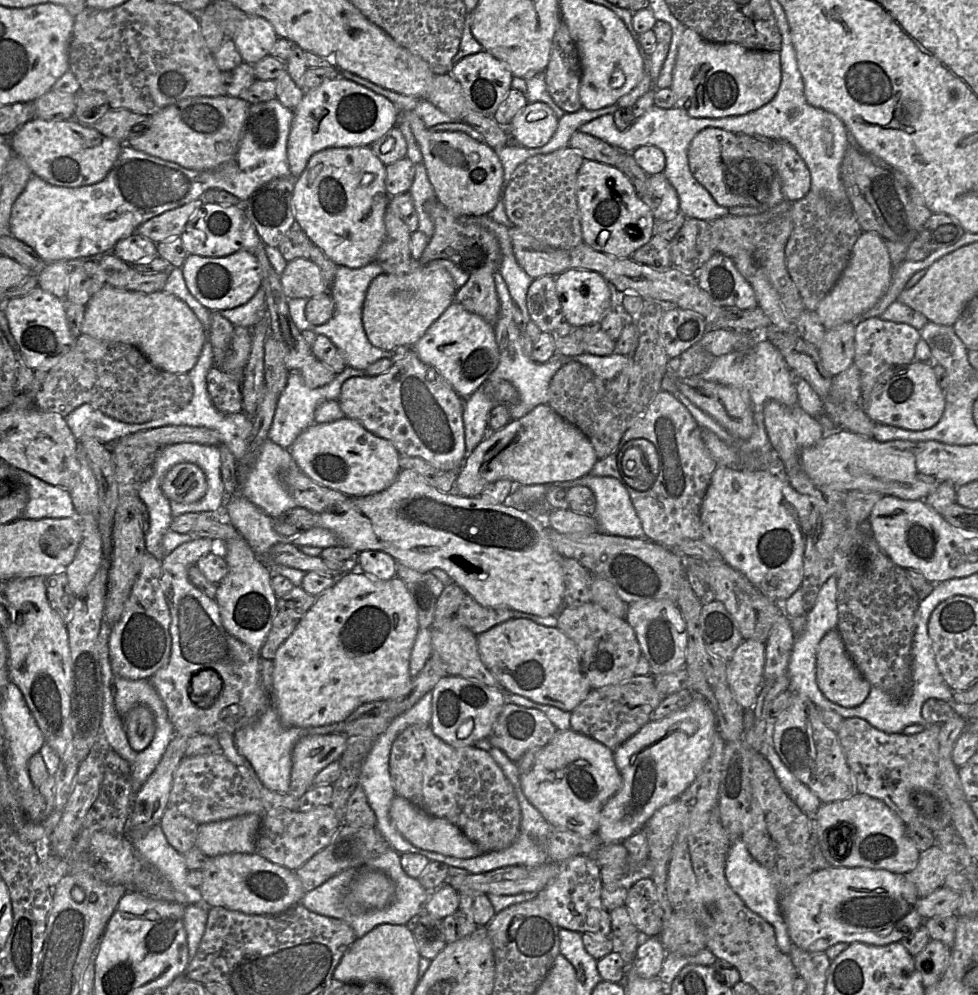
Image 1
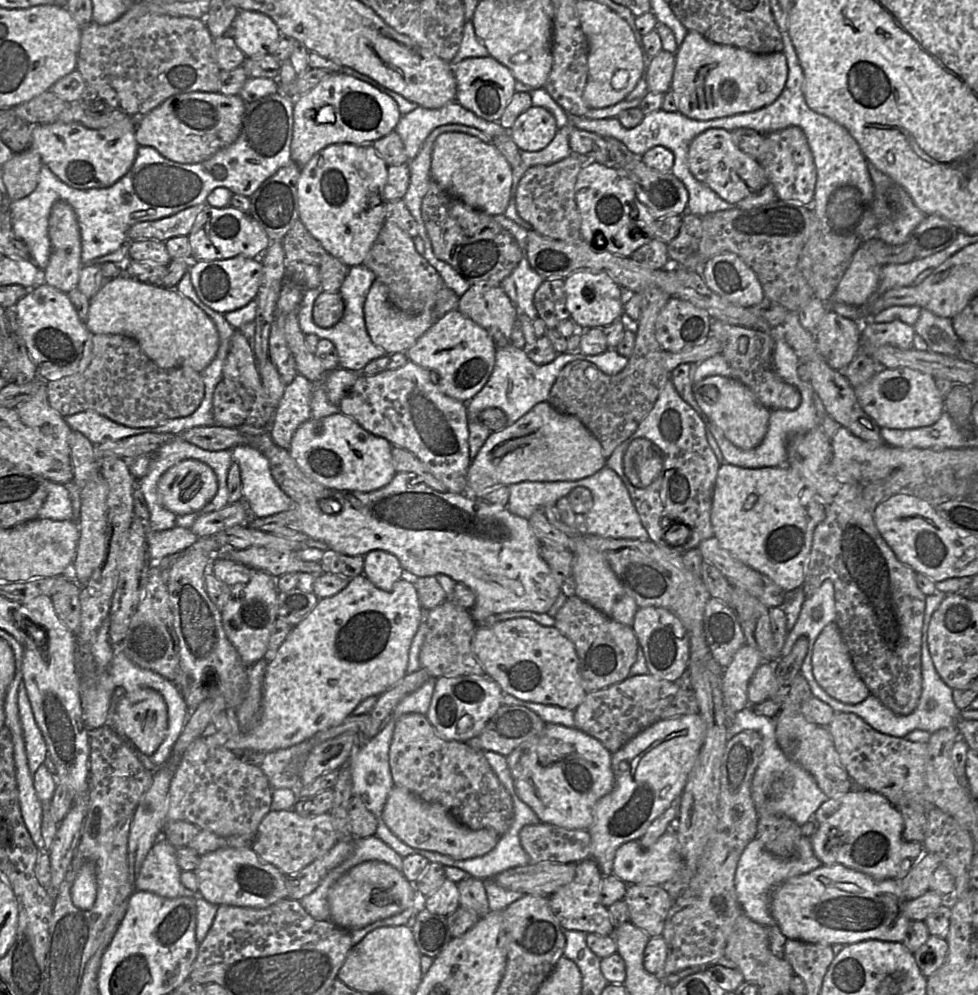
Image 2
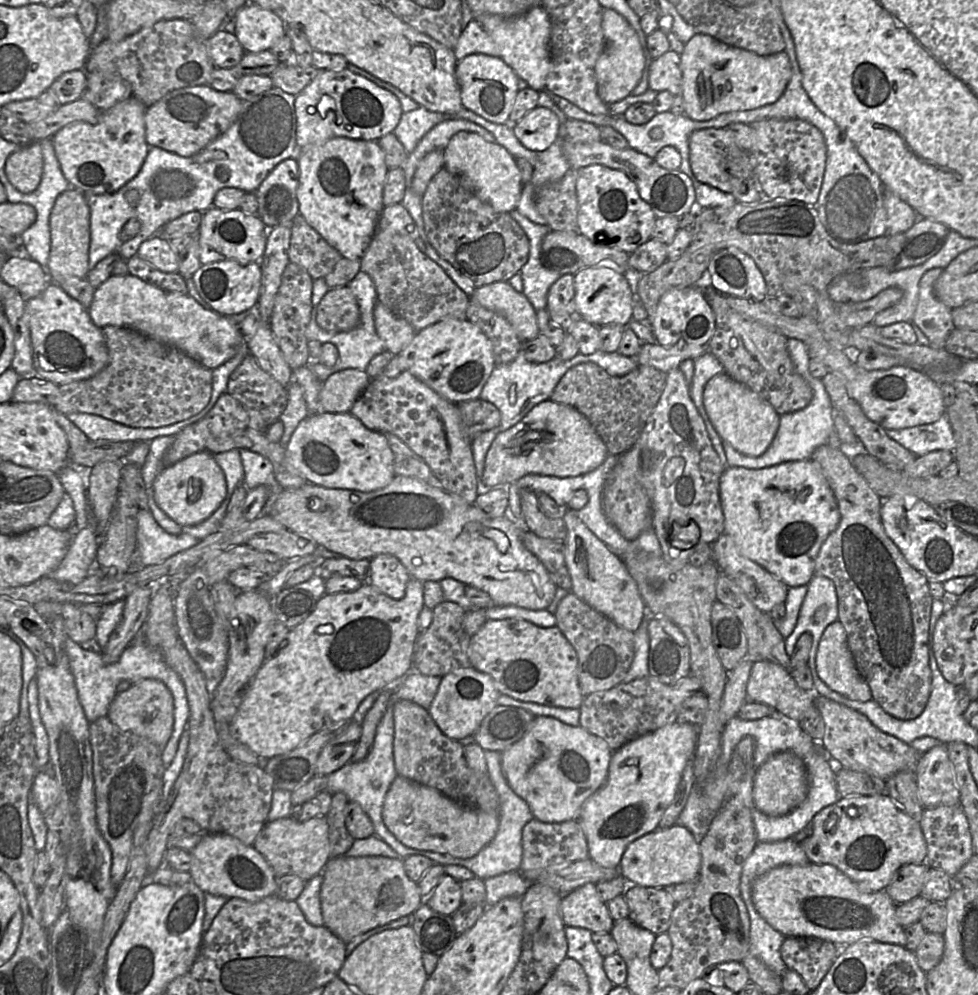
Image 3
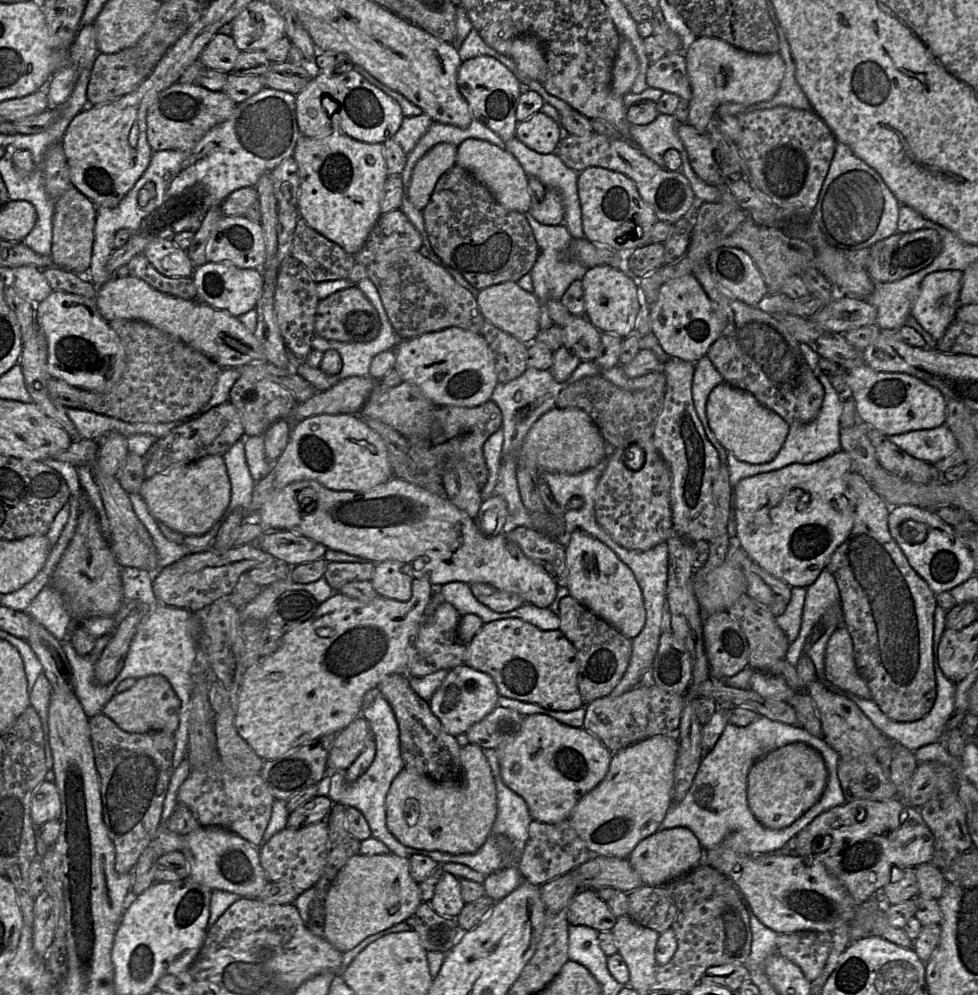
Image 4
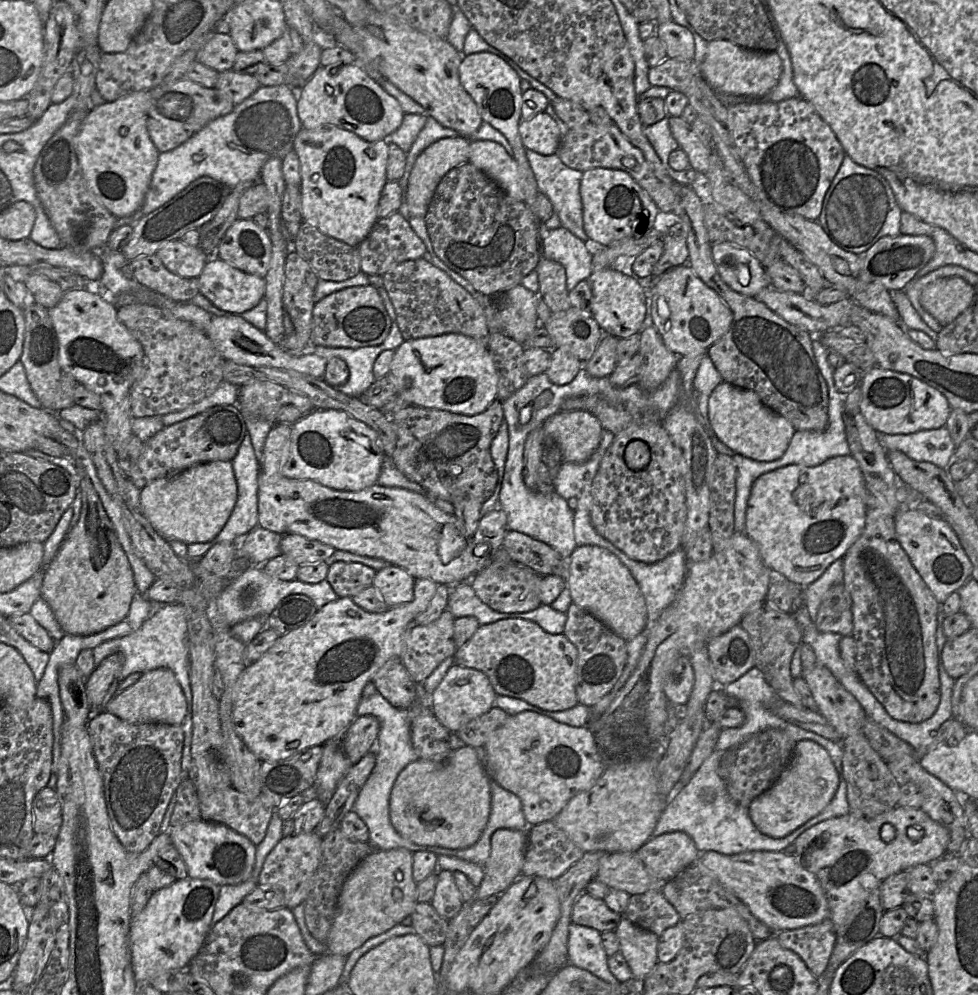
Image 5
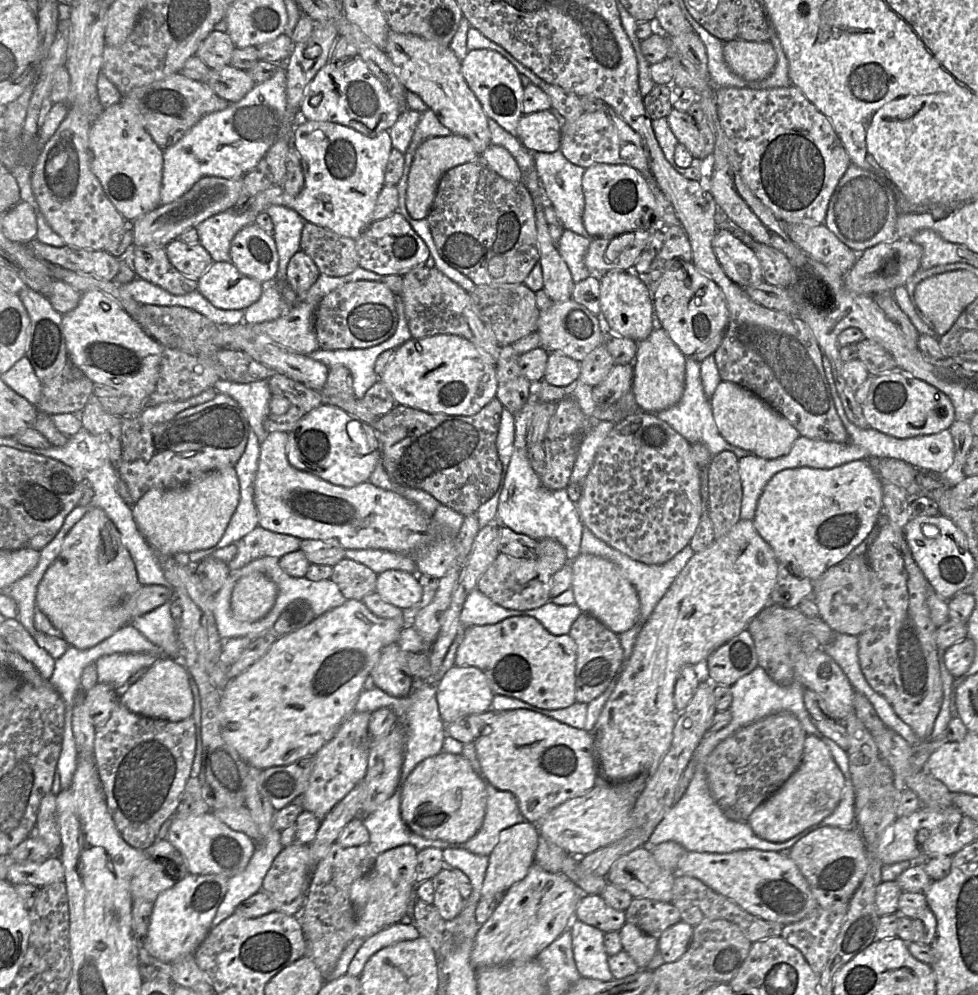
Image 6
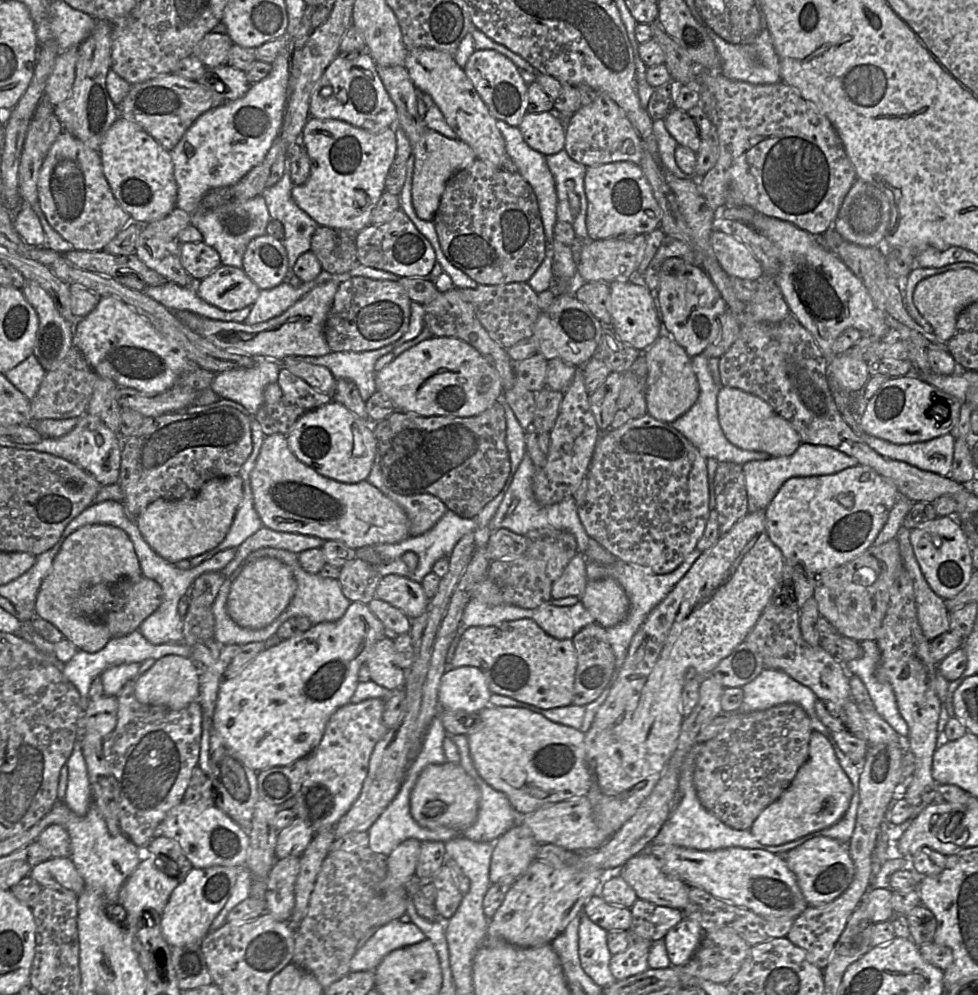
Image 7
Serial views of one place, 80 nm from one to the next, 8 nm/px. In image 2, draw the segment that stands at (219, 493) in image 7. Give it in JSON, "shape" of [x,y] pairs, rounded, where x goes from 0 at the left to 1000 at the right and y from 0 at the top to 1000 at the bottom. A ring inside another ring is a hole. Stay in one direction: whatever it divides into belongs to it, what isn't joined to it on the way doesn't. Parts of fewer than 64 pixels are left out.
{"shape":[[[187,462],[172,471],[162,483],[167,509],[180,519],[206,513],[221,497],[222,478],[212,466]]]}

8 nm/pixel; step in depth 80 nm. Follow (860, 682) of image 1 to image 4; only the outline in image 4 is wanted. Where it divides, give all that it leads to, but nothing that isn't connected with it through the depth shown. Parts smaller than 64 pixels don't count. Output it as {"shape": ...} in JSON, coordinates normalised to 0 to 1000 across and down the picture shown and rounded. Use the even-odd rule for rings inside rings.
{"shape":[[[863,628],[856,630],[845,649],[844,678],[846,683],[861,693],[890,703],[891,695],[876,674],[872,646]]]}

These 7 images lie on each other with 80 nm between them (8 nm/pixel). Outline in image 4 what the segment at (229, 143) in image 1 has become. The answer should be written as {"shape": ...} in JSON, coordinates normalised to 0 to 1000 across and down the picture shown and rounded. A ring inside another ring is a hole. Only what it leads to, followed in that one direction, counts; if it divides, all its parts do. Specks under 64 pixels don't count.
{"shape":[[[178,83],[162,95],[150,112],[150,142],[156,152],[193,151],[214,131],[233,120],[241,106],[228,91],[216,91],[200,83]]]}

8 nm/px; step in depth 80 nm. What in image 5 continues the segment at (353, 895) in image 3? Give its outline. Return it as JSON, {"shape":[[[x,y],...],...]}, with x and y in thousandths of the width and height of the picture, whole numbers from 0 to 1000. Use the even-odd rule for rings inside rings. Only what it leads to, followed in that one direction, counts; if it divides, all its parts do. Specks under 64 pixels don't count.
{"shape":[[[406,852],[400,854],[384,854],[381,855],[379,858],[375,859],[356,879],[354,884],[352,885],[344,911],[344,918],[338,930],[338,933],[335,938],[335,942],[333,945],[333,952],[335,958],[345,959],[354,962],[357,960],[362,954],[368,952],[371,948],[373,948],[376,944],[388,940],[390,938],[395,937],[396,935],[400,934],[406,929],[409,929],[411,925],[416,922],[420,921],[424,910],[426,909],[426,888],[421,879],[421,869],[422,869],[422,856],[414,853],[414,852]]]}

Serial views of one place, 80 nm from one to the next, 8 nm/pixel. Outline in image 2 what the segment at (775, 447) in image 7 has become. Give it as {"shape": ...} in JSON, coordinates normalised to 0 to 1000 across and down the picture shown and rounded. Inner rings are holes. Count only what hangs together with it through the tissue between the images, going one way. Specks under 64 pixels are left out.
{"shape":[[[731,377],[709,385],[708,391],[714,408],[748,446],[768,452],[779,444],[785,432],[787,411],[780,408],[762,386],[749,379]]]}

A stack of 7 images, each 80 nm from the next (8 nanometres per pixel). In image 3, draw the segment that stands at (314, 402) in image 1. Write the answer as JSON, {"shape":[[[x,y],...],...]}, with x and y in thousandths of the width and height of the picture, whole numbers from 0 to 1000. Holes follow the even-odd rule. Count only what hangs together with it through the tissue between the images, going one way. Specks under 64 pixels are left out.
{"shape":[[[299,383],[293,389],[293,394],[293,408],[285,420],[290,427],[290,434],[285,444],[289,448],[294,446],[306,425],[317,416],[308,387]]]}

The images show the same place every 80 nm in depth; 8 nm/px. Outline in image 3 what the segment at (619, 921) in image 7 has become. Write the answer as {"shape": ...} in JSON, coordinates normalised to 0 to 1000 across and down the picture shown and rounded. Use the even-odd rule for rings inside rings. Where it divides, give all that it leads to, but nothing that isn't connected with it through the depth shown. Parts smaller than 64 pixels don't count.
{"shape":[[[599,887],[575,899],[573,919],[578,931],[600,934],[605,938],[624,938],[628,930],[628,925],[623,918],[621,909],[612,902],[610,890],[607,887]]]}

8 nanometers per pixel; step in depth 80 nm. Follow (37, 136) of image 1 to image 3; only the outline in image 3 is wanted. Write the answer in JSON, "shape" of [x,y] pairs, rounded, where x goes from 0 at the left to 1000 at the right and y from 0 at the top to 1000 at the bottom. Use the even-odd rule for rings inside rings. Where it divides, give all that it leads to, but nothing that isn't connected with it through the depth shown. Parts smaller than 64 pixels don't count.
{"shape":[[[133,96],[119,104],[113,109],[103,112],[98,125],[84,122],[74,123],[59,131],[52,138],[63,174],[76,189],[86,194],[116,194],[141,175],[150,157],[152,148],[158,148],[152,146],[148,139],[147,116],[149,110],[146,104]]]}

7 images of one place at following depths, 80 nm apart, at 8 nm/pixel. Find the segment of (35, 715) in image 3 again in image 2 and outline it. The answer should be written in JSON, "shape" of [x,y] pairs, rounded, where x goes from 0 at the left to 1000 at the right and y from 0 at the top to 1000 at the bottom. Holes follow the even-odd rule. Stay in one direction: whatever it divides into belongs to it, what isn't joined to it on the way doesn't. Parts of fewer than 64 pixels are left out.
{"shape":[[[24,685],[20,687],[17,698],[19,722],[24,735],[26,756],[31,776],[34,778],[45,766],[48,750],[40,733]]]}

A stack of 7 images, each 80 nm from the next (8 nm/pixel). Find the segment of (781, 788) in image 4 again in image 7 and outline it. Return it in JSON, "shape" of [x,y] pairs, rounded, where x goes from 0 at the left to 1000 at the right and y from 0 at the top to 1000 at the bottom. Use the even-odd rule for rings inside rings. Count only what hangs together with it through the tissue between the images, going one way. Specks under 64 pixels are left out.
{"shape":[[[831,735],[825,765],[801,798],[778,815],[766,834],[778,848],[799,849],[856,827],[866,815],[871,800],[872,789],[858,768],[848,743]]]}

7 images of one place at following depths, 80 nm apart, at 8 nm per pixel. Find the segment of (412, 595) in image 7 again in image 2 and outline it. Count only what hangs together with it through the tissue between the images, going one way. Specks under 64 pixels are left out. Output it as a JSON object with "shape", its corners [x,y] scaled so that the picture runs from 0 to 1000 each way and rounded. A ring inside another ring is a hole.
{"shape":[[[381,553],[372,558],[371,577],[385,591],[400,594],[414,576],[405,559],[392,553]]]}

